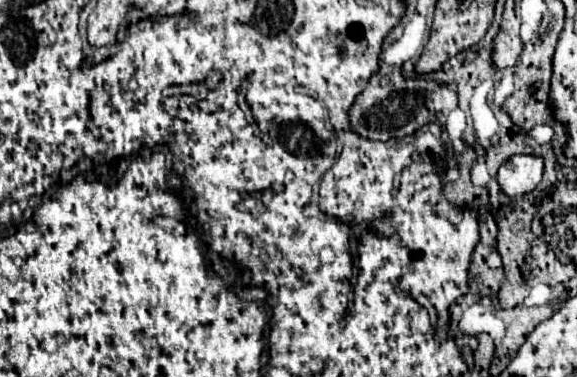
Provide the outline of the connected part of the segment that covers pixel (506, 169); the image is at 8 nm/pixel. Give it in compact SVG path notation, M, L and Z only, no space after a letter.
M520 153L520 155L512 155L498 169L496 179L506 195L518 197L532 191L540 183L542 171L544 171L544 159L540 155Z

